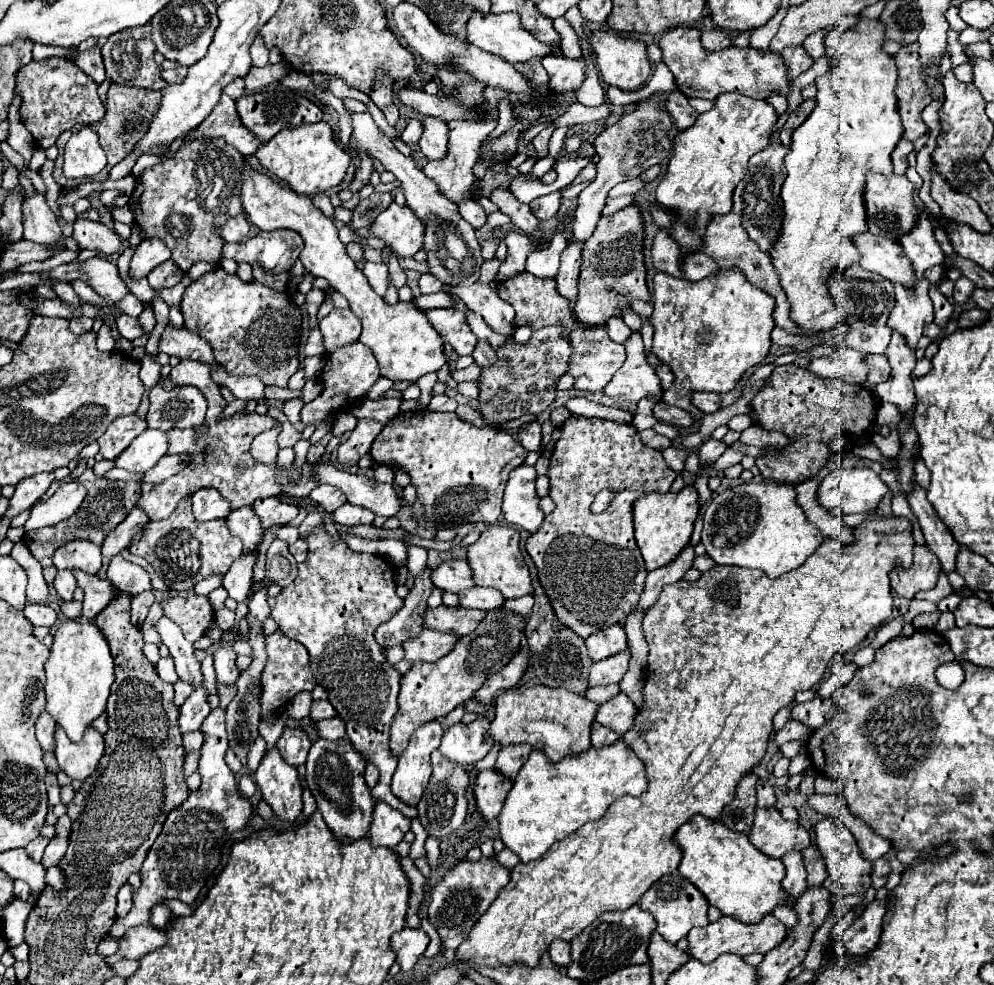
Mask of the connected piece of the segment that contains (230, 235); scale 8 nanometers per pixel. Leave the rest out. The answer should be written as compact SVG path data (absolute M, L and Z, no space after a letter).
M239 214L221 226L221 238L225 242L241 242L247 238L247 234L249 234L249 222L245 220L245 214Z

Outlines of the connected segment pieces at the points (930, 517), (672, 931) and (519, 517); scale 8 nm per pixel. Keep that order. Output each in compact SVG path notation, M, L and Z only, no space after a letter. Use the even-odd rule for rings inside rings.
M917 486L909 494L907 500L909 500L909 506L915 512L919 524L921 524L927 546L935 552L935 556L941 562L941 572L945 572L945 574L953 572L955 570L955 558L957 558L957 552L959 552L959 544L951 536L949 528L943 524L943 520L939 520L935 508L927 502L927 496L923 496L923 488Z
M673 872L673 874L667 874L667 876L659 878L643 894L643 898L639 900L639 906L655 916L657 932L671 944L685 938L691 928L709 924L709 920L707 920L707 908L709 908L707 898L689 880L683 880L683 876L679 876L679 872Z
M519 466L511 472L503 498L503 516L507 524L519 526L529 534L537 532L543 522L543 510L539 508L539 496L535 492L535 468Z

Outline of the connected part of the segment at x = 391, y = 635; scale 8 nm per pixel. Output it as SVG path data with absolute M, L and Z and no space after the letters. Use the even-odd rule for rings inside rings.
M429 564L421 574L415 576L415 584L405 598L405 606L385 624L381 624L375 632L375 640L381 646L393 646L397 642L405 642L415 638L423 630L423 610L427 608L427 598L433 590L431 584L431 568Z

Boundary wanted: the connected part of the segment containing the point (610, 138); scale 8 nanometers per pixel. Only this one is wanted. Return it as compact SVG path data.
M651 94L649 98L641 100L633 112L621 116L621 120L617 124L603 128L603 132L595 138L593 146L599 156L597 178L579 194L579 204L575 210L575 220L573 220L575 236L573 236L573 242L569 242L565 252L561 254L561 268L559 268L559 274L555 276L557 292L569 300L571 312L573 312L573 306L577 300L577 276L579 276L579 266L581 266L581 248L583 248L583 242L593 234L593 230L597 226L597 220L601 216L609 190L619 182L637 178L649 166L663 162L671 152L669 130L671 130L673 122L671 122L667 110L663 108L663 100L665 98L661 94Z

